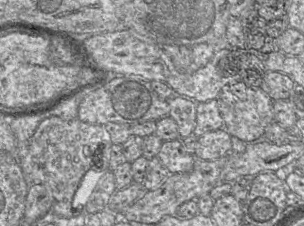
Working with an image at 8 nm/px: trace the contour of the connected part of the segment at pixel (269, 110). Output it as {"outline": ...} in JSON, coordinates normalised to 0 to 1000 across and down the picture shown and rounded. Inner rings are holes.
{"outline":[[[799,358],[743,376],[711,451],[734,527],[734,566],[780,615],[780,637],[826,637],[859,619],[875,566],[901,540],[898,447],[862,394],[816,385]]]}

